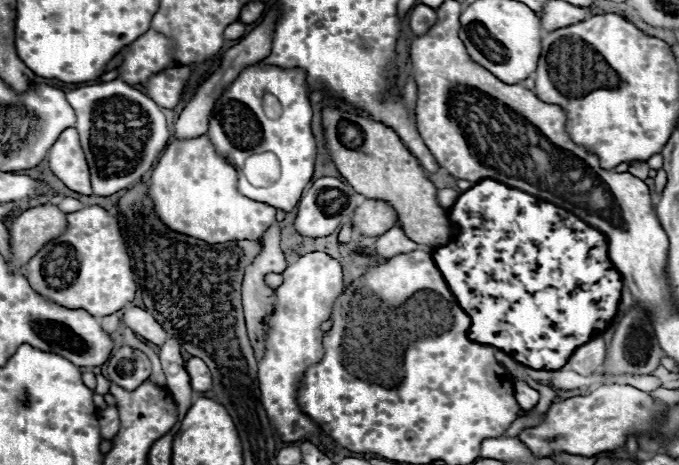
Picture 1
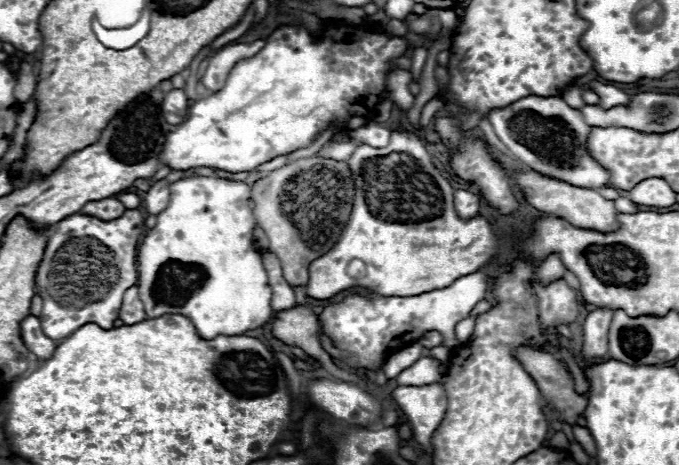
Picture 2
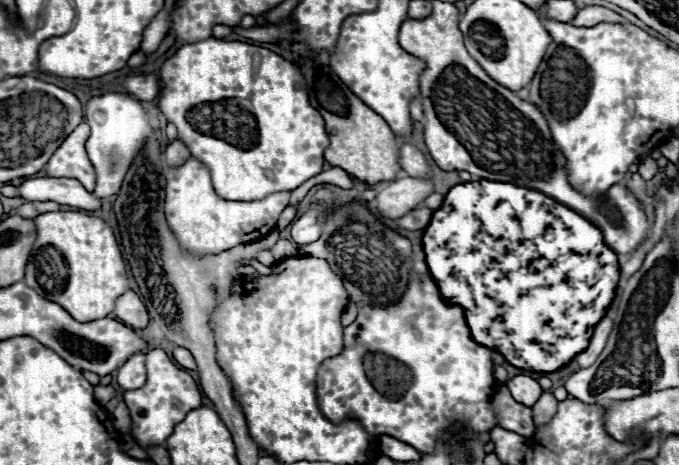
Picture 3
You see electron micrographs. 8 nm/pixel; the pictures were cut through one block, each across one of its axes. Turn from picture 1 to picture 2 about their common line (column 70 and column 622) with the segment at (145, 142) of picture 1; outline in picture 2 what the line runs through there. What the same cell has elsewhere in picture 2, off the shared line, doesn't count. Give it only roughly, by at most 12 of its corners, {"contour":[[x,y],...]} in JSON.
{"contour":[[594,80],[604,110],[630,102],[630,96],[612,84]]}

